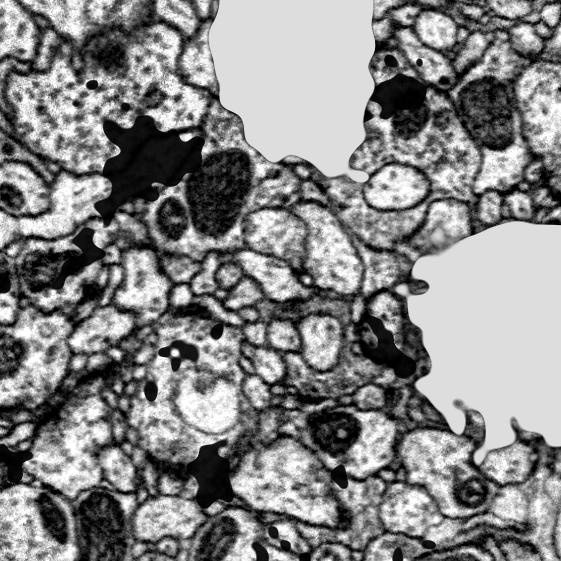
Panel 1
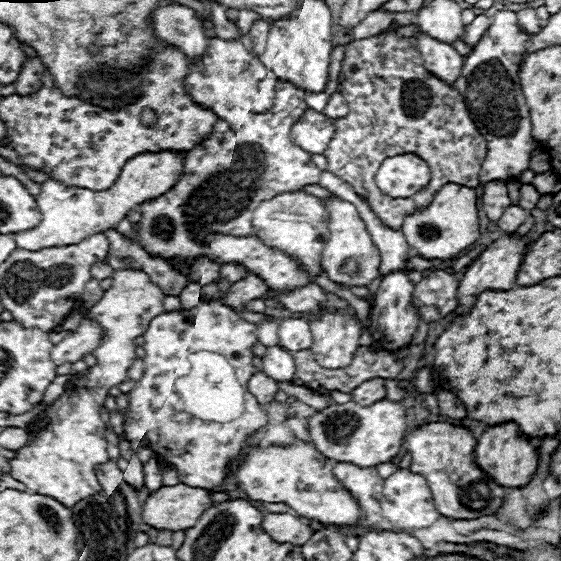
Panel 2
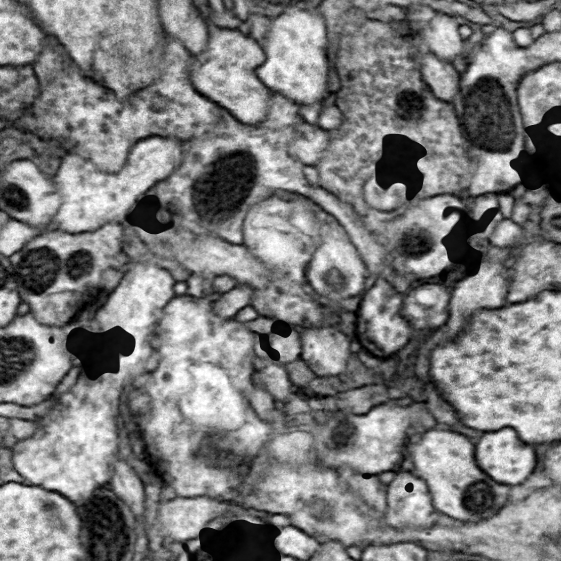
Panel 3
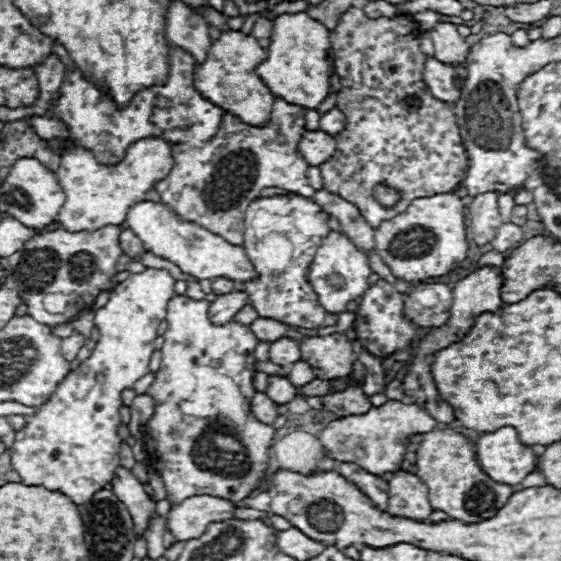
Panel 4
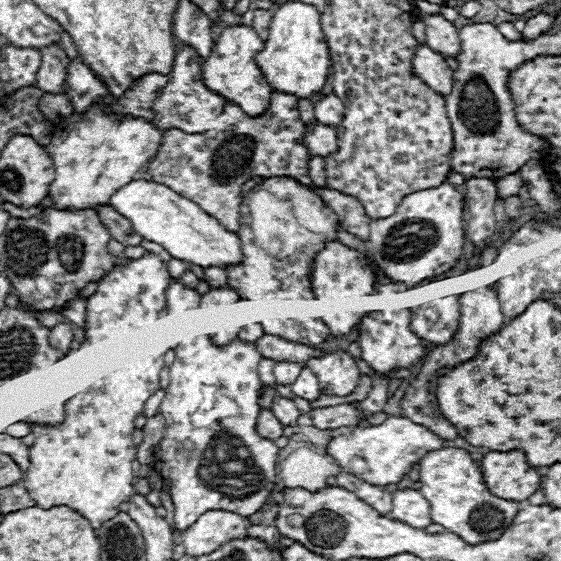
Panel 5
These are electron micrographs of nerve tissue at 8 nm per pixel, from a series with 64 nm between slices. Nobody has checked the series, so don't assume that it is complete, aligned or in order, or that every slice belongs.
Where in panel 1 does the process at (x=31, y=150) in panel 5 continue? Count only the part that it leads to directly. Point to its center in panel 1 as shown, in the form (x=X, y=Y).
(x=17, y=190)

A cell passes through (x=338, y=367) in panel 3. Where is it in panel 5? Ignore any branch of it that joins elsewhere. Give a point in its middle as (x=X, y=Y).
(x=337, y=374)

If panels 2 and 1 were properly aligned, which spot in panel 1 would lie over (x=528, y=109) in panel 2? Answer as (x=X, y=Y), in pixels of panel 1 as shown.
(x=523, y=125)

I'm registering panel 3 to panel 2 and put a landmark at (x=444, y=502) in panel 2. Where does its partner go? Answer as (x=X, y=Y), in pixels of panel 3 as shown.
(x=445, y=503)

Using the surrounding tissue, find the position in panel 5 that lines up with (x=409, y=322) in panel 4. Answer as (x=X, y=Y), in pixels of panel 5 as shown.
(x=413, y=339)

